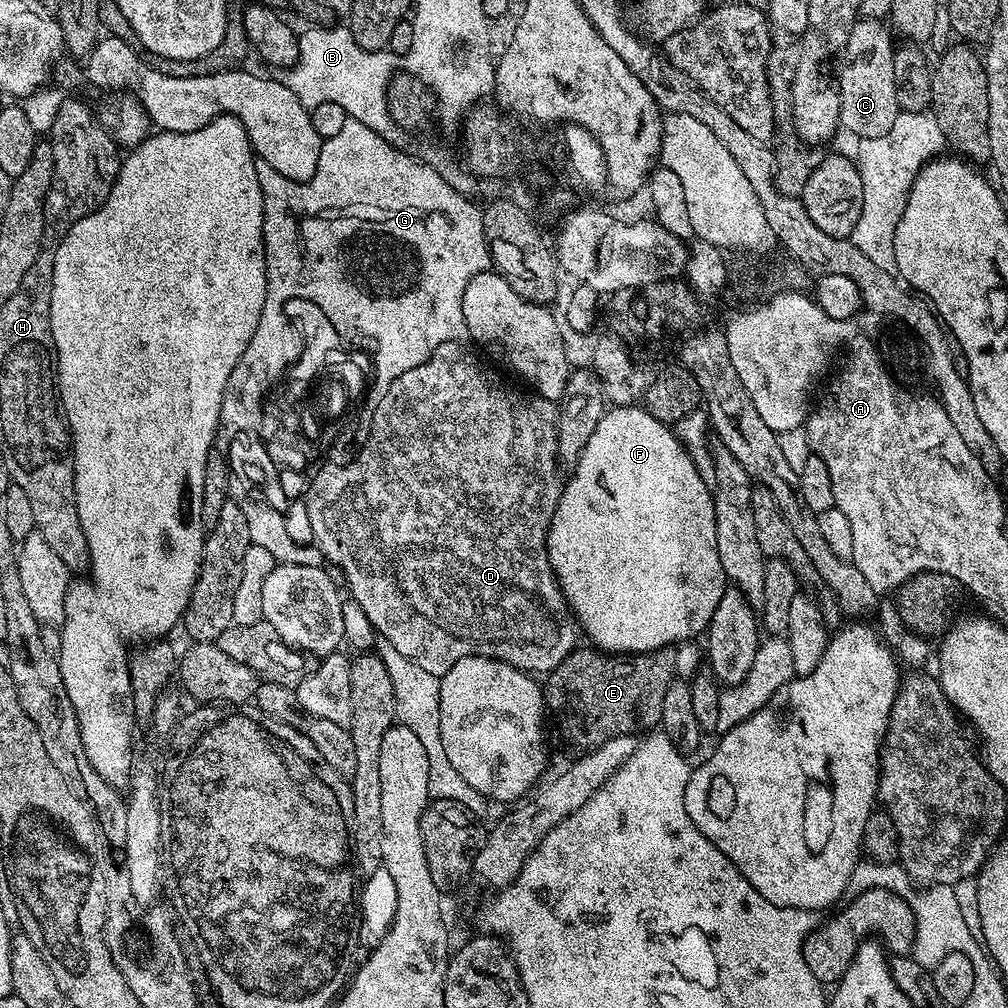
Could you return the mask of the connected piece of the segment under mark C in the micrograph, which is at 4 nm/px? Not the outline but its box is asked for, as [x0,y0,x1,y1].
[834,18,902,140]

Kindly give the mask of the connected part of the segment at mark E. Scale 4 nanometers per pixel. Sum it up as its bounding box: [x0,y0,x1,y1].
[543,646,676,754]

